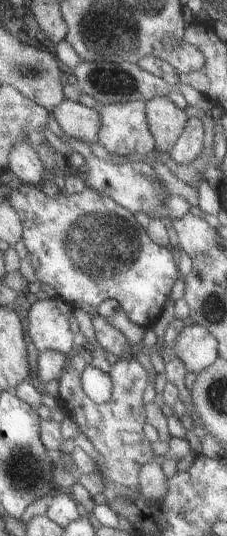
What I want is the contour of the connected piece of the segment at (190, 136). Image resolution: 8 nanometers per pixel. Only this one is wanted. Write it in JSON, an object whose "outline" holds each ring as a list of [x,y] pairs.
{"outline":[[[187,117],[183,131],[165,157],[175,162],[191,162],[202,152],[201,121],[198,117]]]}

